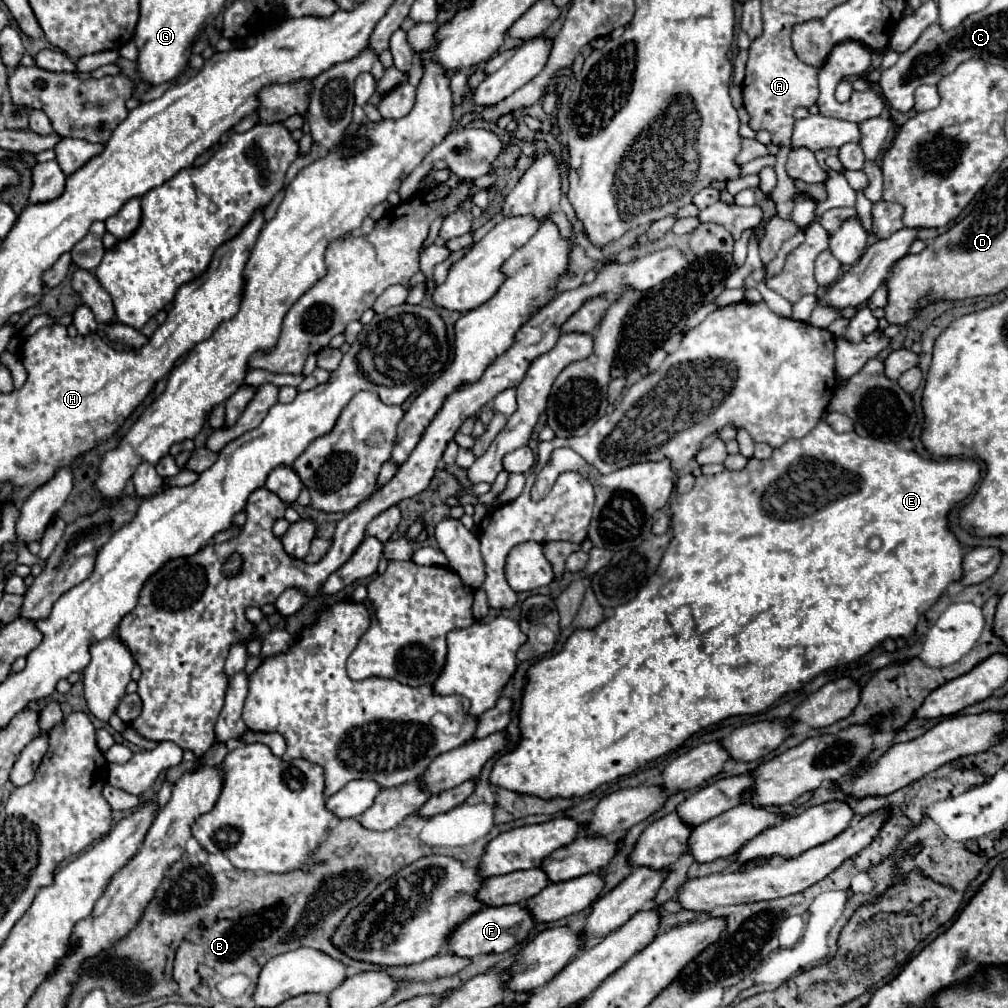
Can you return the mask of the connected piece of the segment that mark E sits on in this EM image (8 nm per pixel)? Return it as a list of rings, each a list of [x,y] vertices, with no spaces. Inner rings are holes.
[[[823,419],[821,423],[809,433],[805,435],[803,439],[791,439],[787,441],[785,445],[777,447],[773,451],[773,455],[769,459],[755,459],[751,457],[747,461],[747,465],[741,469],[741,471],[721,471],[717,475],[701,475],[695,479],[695,485],[689,493],[683,493],[683,495],[673,495],[673,501],[669,503],[669,509],[673,511],[673,537],[671,537],[671,543],[669,547],[665,549],[663,553],[663,559],[657,567],[657,571],[653,573],[653,577],[647,581],[647,585],[637,593],[635,599],[631,599],[629,603],[625,605],[619,605],[615,609],[615,613],[611,617],[607,617],[605,621],[601,621],[595,629],[577,629],[573,631],[573,635],[565,641],[563,649],[555,655],[549,655],[549,657],[543,657],[539,659],[537,663],[533,663],[527,671],[527,685],[523,689],[523,697],[521,697],[521,709],[519,709],[519,733],[521,733],[521,741],[517,743],[515,749],[511,749],[509,753],[501,755],[495,765],[493,765],[493,771],[489,775],[489,781],[497,787],[503,787],[507,791],[513,791],[513,793],[519,793],[519,795],[535,795],[539,799],[553,799],[553,797],[583,797],[591,791],[595,791],[599,785],[605,785],[605,783],[611,783],[623,775],[629,775],[633,773],[637,767],[669,753],[669,751],[675,751],[683,741],[687,741],[693,733],[713,725],[713,723],[719,723],[727,717],[733,717],[733,715],[751,715],[751,713],[759,713],[763,709],[767,709],[771,703],[775,703],[781,695],[789,693],[789,691],[795,691],[799,689],[801,685],[805,685],[807,681],[811,681],[815,675],[831,669],[831,667],[837,667],[837,665],[847,665],[859,657],[863,657],[865,653],[869,653],[875,645],[879,645],[881,641],[885,641],[887,637],[909,637],[913,631],[915,631],[915,625],[919,621],[919,617],[939,599],[939,595],[947,589],[949,583],[953,581],[959,581],[961,579],[961,557],[963,557],[963,547],[957,543],[957,539],[949,533],[947,529],[947,513],[951,511],[951,507],[959,501],[963,501],[975,487],[975,483],[979,481],[979,465],[975,461],[969,461],[969,459],[945,459],[945,461],[933,461],[933,459],[921,459],[915,451],[903,451],[899,449],[895,443],[883,443],[879,439],[865,439],[865,437],[859,437],[855,431],[851,433],[835,433]]]

